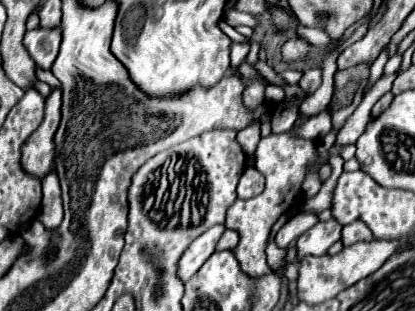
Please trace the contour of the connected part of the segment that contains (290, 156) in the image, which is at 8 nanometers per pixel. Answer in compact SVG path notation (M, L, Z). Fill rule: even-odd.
M292 131L280 135L268 135L258 143L256 149L256 169L266 177L266 189L252 199L238 199L226 215L226 227L240 233L240 243L234 247L234 255L240 261L244 273L252 277L260 277L270 273L266 263L266 245L270 239L272 225L280 219L288 207L294 207L304 199L302 183L310 169L318 169L318 141L300 141L300 137L292 137Z

